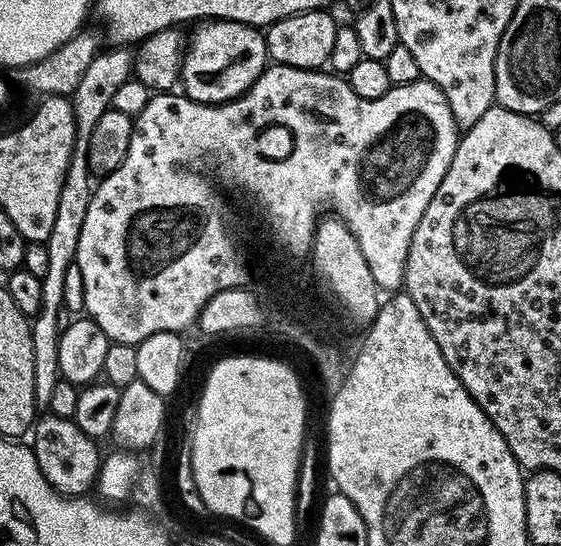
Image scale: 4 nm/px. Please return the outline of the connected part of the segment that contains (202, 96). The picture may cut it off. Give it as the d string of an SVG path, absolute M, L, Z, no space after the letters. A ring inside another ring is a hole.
M214 20L199 25L196 37L187 45L183 53L183 64L180 68L179 83L183 86L183 95L199 104L224 104L227 100L237 100L242 93L264 72L270 61L264 32L253 28L251 24L239 24L233 20Z

